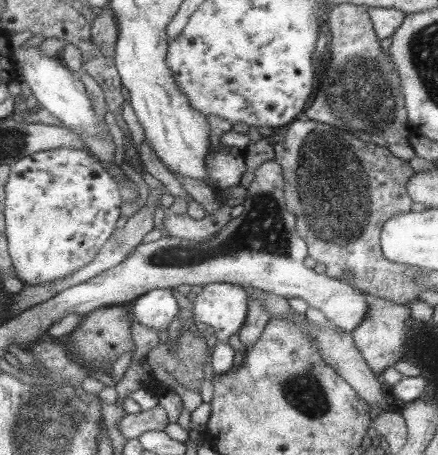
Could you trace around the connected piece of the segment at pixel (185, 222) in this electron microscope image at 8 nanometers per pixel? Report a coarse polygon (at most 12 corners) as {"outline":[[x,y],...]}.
{"outline":[[232,207],[203,219],[166,210],[168,235],[210,240],[232,217]]}

